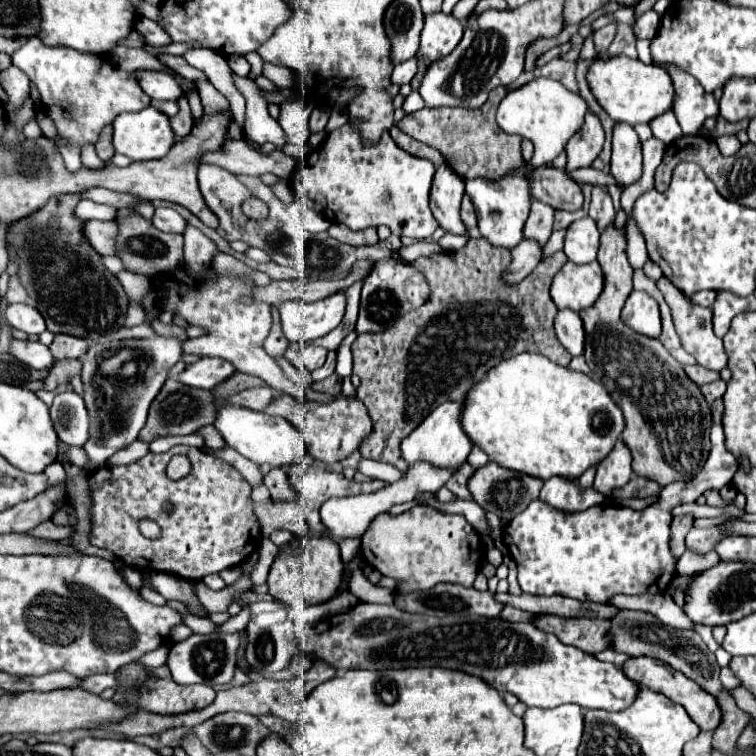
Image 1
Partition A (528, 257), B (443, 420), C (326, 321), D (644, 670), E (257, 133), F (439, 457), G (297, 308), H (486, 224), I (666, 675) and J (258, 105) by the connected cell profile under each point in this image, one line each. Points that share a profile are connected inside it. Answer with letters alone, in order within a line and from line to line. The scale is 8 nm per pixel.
A
B F
C G
D I
E J
H

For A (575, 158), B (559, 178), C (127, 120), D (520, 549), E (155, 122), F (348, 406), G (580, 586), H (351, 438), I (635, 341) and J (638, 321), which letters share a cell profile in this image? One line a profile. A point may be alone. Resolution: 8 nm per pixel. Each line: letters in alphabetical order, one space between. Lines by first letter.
A
B
C E
D G
F H
I
J

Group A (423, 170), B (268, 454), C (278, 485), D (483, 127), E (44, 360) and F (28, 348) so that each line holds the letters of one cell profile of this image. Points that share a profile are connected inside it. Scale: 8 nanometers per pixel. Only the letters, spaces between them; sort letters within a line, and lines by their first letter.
A
B
C
D
E F

